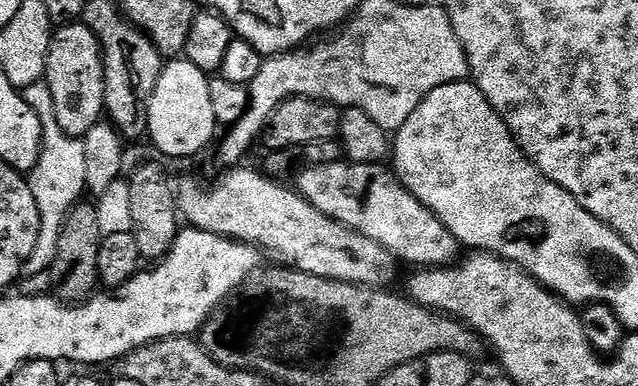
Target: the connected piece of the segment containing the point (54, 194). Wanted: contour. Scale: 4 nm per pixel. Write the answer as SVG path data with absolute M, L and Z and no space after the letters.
M44 82L32 84L23 90L27 106L35 110L35 118L41 123L41 153L35 162L32 172L28 173L27 179L31 186L31 194L35 194L35 206L39 206L39 239L35 241L35 250L31 250L31 258L27 258L24 275L37 276L40 272L48 273L53 267L53 259L59 250L59 234L65 225L65 219L73 205L78 203L86 195L86 153L84 142L81 138L63 134L59 122L55 122L55 102L51 102L51 90Z

